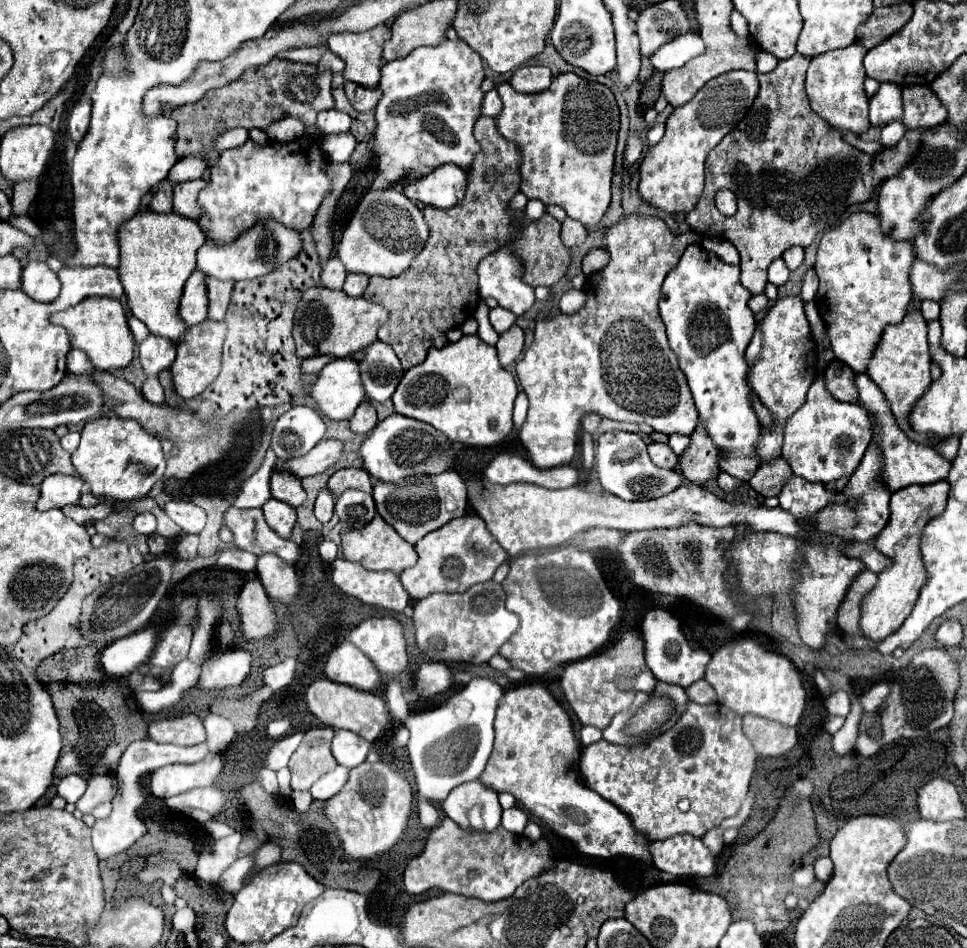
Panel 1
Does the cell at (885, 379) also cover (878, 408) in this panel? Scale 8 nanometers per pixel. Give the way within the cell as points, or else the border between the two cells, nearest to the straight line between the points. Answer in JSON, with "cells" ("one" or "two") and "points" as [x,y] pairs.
{"cells":"two","points":[[866,373],[885,393],[892,410],[892,415],[895,417],[899,428],[911,440],[931,445]]}

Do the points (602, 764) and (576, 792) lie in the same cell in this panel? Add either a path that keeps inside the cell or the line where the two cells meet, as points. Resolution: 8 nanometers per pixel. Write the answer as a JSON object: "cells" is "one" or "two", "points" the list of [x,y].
{"cells":"two","points":[[581,748],[581,780],[591,790],[594,790],[594,793],[616,804],[625,814],[628,814],[633,821],[634,827],[646,835]]}

